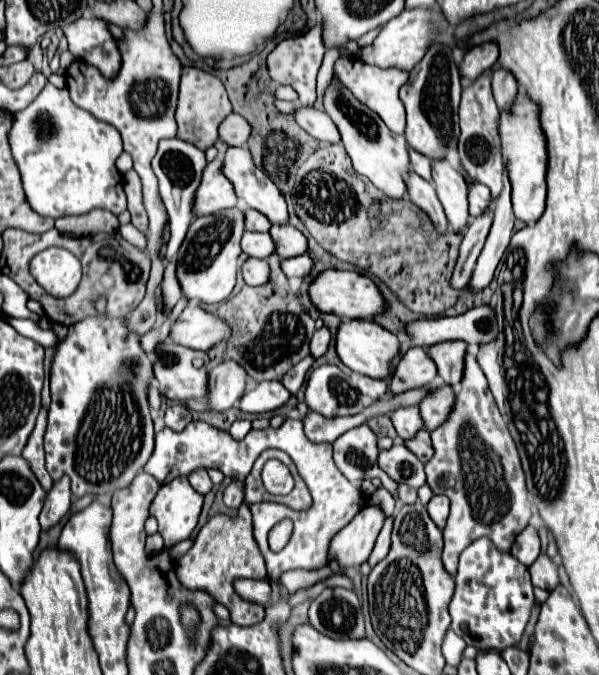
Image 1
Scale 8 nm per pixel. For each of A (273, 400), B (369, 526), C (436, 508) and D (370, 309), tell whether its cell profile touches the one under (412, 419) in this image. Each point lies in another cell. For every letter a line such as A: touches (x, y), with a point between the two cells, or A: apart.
A: apart
B: apart
C: apart
D: apart

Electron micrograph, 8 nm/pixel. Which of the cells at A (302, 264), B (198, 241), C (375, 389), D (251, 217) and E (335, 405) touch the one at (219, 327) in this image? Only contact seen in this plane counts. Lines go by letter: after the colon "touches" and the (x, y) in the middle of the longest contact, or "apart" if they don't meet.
A: apart
B: touches (198, 303)
C: apart
D: apart
E: apart

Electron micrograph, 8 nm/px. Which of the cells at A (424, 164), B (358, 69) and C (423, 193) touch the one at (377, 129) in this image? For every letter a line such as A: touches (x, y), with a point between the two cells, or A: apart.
A: touches (409, 159)
B: touches (367, 107)
C: touches (406, 184)

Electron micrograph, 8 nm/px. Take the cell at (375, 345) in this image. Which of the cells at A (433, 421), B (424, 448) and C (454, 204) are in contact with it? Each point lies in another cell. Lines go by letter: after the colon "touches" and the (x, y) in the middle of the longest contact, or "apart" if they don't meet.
A: apart
B: apart
C: apart

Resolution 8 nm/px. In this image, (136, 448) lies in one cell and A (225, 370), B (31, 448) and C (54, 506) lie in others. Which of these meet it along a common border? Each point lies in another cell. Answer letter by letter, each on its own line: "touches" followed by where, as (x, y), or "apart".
A: apart
B: touches (44, 448)
C: touches (70, 483)

